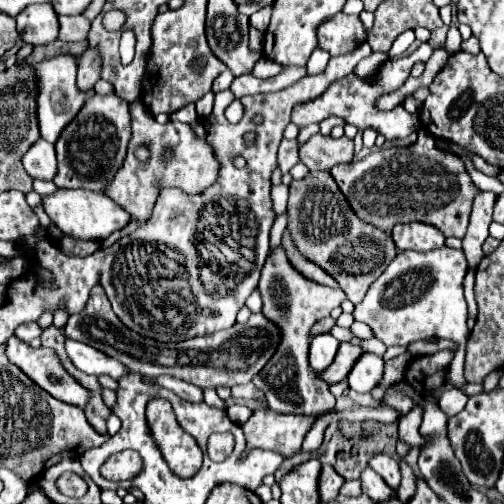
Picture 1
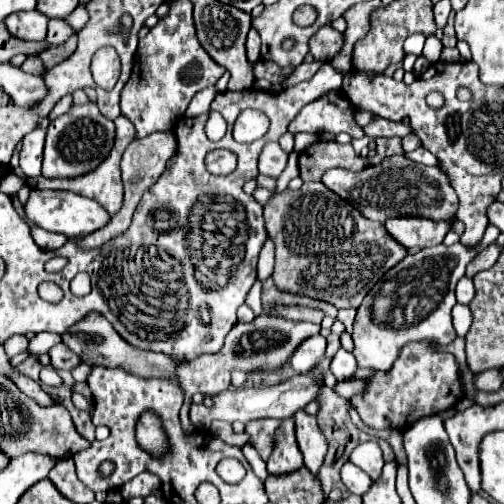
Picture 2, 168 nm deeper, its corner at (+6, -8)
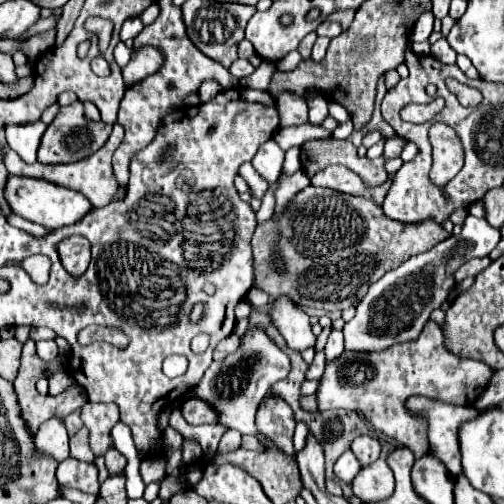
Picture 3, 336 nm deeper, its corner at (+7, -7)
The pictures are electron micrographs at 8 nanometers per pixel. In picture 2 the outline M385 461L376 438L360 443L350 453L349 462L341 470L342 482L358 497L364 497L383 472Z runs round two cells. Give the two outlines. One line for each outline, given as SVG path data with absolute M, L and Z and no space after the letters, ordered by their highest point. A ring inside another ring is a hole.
M374 437L356 446L356 449L350 453L349 461L366 472L366 475L373 481L379 479L385 465L382 450Z
M350 461L344 464L341 477L345 487L358 497L364 497L373 484L373 480L366 475L366 472L351 464Z

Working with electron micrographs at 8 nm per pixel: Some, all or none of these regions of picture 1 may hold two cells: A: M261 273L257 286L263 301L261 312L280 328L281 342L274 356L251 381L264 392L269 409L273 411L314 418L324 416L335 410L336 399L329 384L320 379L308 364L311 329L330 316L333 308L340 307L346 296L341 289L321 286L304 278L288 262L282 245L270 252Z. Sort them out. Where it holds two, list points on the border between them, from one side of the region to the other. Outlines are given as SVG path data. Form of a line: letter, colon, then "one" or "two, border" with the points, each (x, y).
A: one

